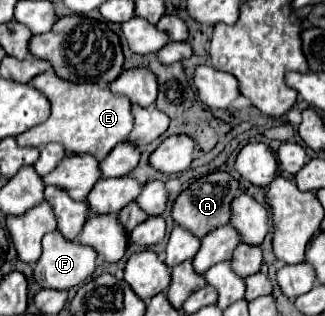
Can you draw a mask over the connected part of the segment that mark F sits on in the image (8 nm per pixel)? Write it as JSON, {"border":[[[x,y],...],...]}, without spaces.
{"border":[[[52,231],[42,239],[42,257],[38,259],[34,277],[42,287],[70,289],[74,285],[82,285],[84,281],[88,281],[94,275],[96,265],[98,265],[98,253],[92,247],[82,245],[78,241],[68,241],[62,237],[60,231]]]}

